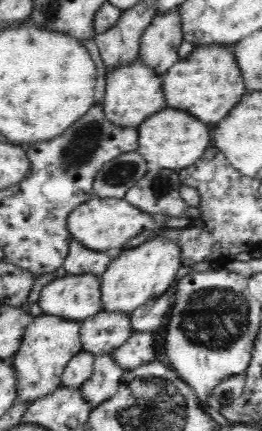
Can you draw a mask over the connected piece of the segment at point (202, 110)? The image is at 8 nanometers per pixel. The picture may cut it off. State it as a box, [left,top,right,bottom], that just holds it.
[162,44,246,122]

